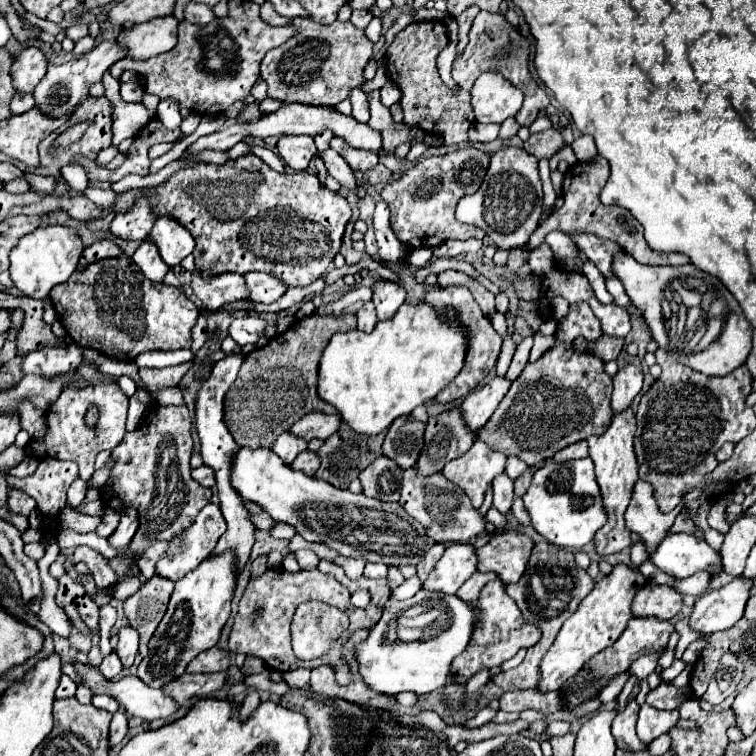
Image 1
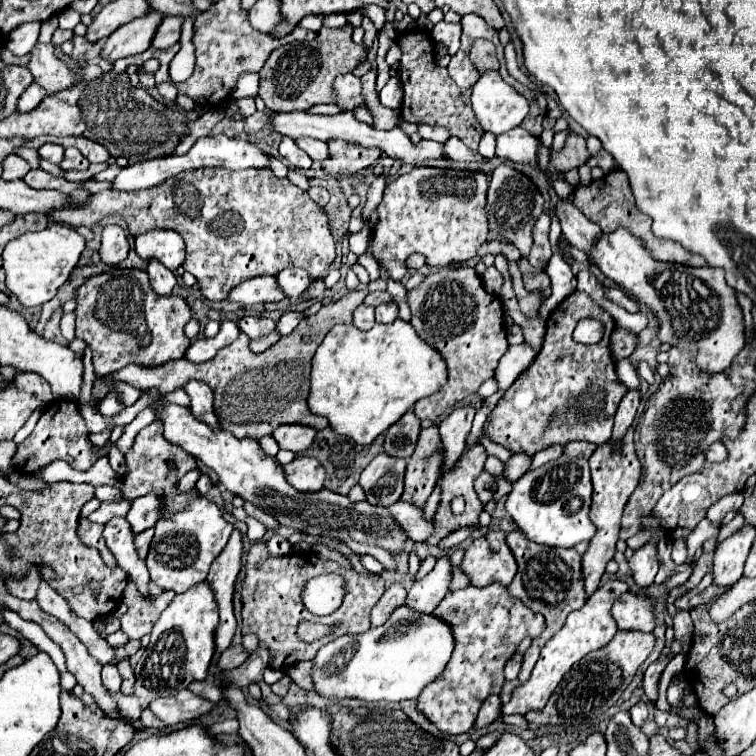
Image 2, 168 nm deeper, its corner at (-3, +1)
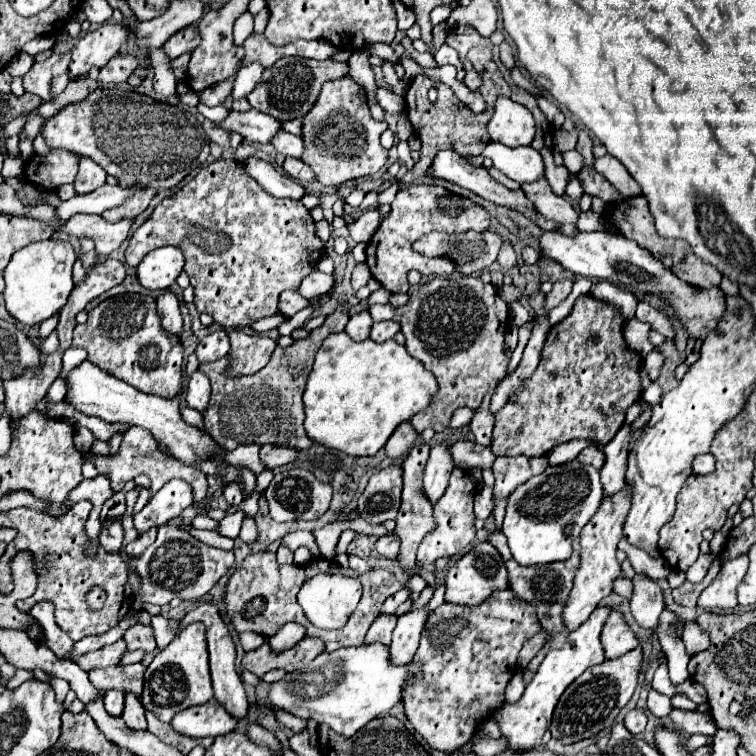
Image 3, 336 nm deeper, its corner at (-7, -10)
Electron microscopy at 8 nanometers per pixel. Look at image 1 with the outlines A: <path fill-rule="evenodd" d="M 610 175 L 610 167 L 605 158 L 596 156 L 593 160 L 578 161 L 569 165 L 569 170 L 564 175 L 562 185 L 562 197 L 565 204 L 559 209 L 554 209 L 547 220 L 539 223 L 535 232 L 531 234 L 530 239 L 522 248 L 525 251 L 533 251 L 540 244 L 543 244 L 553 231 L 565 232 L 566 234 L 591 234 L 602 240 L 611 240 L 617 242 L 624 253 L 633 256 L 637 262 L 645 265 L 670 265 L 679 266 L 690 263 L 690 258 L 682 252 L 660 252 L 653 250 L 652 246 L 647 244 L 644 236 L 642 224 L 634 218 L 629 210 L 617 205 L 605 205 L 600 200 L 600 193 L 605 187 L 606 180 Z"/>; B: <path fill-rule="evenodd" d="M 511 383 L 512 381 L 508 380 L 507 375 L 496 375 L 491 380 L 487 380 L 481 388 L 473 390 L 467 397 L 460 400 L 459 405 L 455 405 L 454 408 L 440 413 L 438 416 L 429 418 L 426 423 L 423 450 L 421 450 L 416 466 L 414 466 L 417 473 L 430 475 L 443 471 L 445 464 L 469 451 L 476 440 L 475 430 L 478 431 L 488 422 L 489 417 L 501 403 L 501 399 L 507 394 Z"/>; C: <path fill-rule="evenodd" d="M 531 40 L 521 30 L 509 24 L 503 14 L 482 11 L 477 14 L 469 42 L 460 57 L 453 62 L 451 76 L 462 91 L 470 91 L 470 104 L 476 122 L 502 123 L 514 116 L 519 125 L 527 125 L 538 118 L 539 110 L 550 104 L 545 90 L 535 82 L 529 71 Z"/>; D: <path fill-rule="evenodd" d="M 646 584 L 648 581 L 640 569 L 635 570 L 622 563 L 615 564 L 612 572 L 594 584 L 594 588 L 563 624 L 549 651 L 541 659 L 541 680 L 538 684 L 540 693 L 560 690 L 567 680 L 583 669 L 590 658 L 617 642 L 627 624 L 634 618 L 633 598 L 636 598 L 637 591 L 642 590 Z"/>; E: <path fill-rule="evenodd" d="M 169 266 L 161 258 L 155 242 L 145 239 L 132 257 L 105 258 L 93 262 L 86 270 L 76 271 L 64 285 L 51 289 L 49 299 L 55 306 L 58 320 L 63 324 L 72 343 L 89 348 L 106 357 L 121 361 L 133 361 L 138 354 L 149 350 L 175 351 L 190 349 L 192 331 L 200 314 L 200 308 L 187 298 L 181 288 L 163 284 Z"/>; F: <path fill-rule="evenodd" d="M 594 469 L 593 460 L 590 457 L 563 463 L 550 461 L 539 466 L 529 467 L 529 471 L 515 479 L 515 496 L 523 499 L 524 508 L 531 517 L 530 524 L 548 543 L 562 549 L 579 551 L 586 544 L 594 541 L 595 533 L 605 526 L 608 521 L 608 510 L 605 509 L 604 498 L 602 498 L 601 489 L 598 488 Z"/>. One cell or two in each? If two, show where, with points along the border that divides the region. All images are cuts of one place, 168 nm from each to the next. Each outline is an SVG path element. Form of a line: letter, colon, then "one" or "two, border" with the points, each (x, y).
A: one
B: two, border (459, 404), (464, 421), (474, 431)
C: two, border (470, 90), (485, 71), (497, 71), (523, 95), (523, 101), (514, 117)
D: one
E: two, border (132, 257), (132, 261), (147, 277), (161, 282)
F: two, border (539, 466), (531, 475), (531, 481), (523, 499)

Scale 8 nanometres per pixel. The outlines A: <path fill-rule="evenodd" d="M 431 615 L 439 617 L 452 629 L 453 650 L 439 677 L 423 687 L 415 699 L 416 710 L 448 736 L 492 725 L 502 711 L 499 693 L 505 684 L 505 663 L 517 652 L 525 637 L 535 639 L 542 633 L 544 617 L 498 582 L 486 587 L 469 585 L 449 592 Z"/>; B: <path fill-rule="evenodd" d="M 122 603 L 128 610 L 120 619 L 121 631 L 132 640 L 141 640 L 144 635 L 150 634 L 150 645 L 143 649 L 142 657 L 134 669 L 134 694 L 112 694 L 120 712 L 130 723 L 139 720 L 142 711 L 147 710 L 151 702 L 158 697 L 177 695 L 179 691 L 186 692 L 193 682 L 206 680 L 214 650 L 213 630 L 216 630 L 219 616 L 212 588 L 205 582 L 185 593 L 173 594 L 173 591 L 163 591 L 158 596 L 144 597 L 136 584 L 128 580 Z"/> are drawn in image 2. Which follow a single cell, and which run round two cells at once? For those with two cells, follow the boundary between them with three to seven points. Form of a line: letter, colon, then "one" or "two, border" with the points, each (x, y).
A: two, border (498, 695), (492, 693), (479, 706), (472, 728)
B: two, border (176, 594), (160, 613), (149, 633)

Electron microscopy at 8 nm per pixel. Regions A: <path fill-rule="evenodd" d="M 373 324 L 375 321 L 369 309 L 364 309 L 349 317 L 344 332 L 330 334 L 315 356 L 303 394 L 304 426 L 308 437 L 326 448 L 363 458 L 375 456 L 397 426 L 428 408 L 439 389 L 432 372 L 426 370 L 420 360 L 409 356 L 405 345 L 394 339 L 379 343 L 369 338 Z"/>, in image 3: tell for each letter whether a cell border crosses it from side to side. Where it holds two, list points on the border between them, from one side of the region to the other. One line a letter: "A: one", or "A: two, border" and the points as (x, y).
A: two, border (345, 330), (356, 341), (368, 338)

